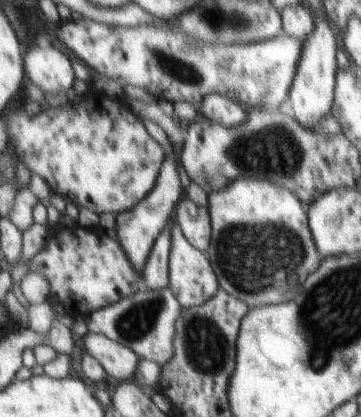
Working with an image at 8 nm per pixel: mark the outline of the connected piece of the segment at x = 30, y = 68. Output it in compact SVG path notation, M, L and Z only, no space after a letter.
M53 45L29 48L24 53L24 70L28 81L45 93L66 92L77 80L68 56Z

